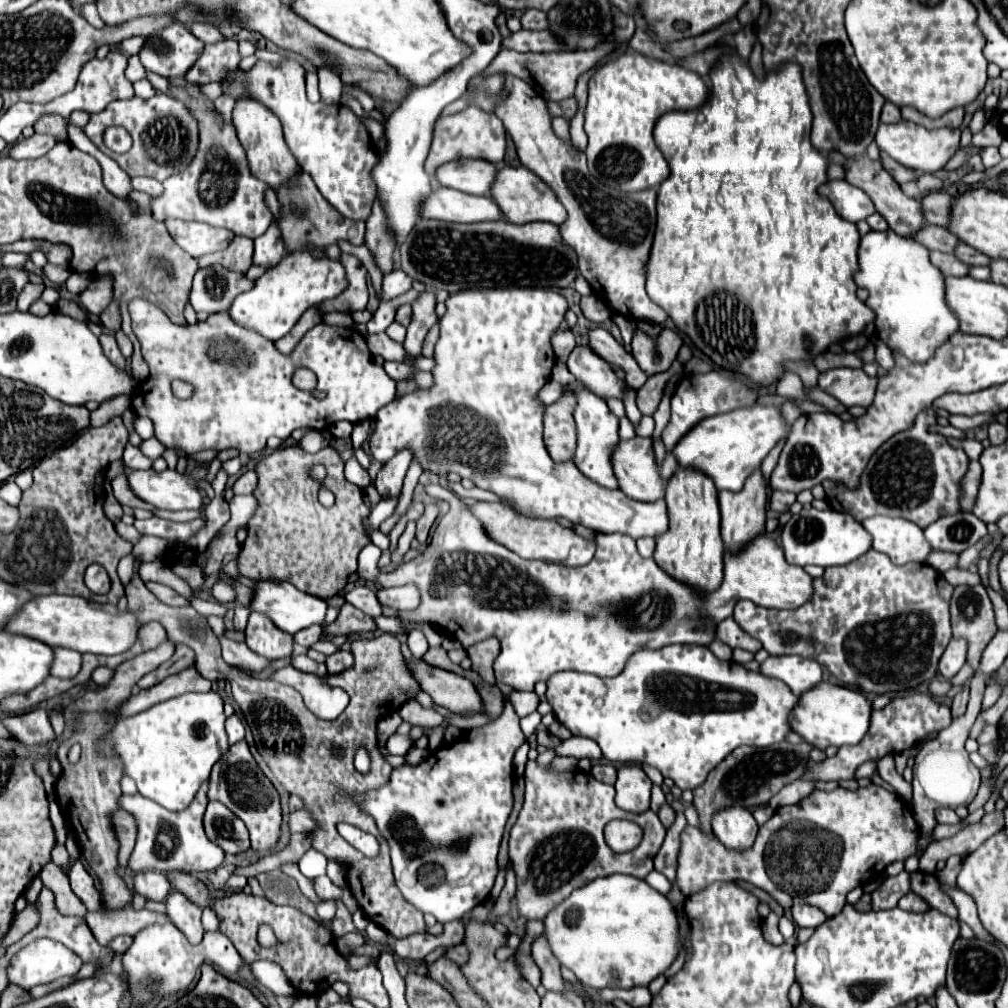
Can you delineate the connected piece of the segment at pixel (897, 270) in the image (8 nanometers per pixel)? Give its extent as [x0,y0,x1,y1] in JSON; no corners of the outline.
[855,231,959,363]

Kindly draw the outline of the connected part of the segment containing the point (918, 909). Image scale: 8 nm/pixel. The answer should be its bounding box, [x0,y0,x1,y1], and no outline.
[899,893,929,913]

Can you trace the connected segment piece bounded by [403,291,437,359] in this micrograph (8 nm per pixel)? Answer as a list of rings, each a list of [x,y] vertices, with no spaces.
[[[425,291],[413,303],[413,319],[411,319],[411,325],[407,327],[407,337],[405,337],[405,343],[403,343],[403,347],[405,347],[405,351],[411,359],[421,357],[425,335],[427,335],[427,331],[431,329],[431,325],[435,321],[437,321],[435,295]]]

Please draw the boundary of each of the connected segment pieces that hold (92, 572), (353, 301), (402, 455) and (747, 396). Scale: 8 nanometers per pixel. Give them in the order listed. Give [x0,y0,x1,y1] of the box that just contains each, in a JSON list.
[[85,565,111,595],[319,253,367,313],[375,449,413,497],[661,371,759,479]]

